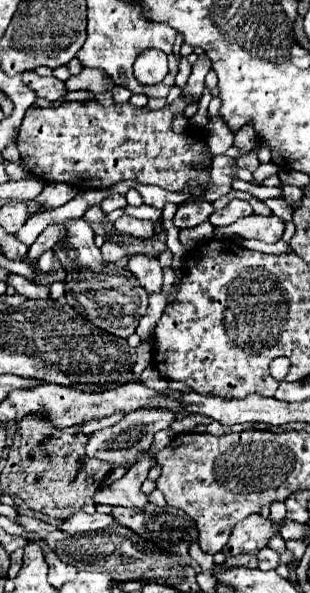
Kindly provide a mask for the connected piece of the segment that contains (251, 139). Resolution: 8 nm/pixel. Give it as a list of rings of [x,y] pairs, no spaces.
[[[251,124],[242,127],[234,137],[234,143],[238,149],[241,149],[241,155],[248,153],[256,148],[257,136]]]

